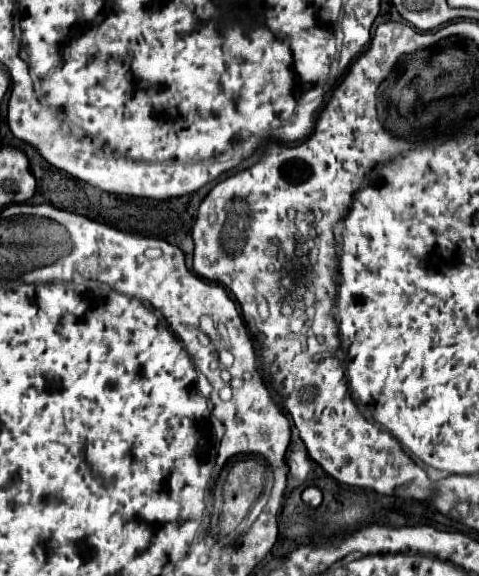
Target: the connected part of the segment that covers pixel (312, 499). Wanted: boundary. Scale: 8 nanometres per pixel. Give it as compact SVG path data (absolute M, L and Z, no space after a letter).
M306 488L304 492L302 492L302 500L308 504L308 506L320 506L320 502L322 502L322 492L318 490L318 488Z

